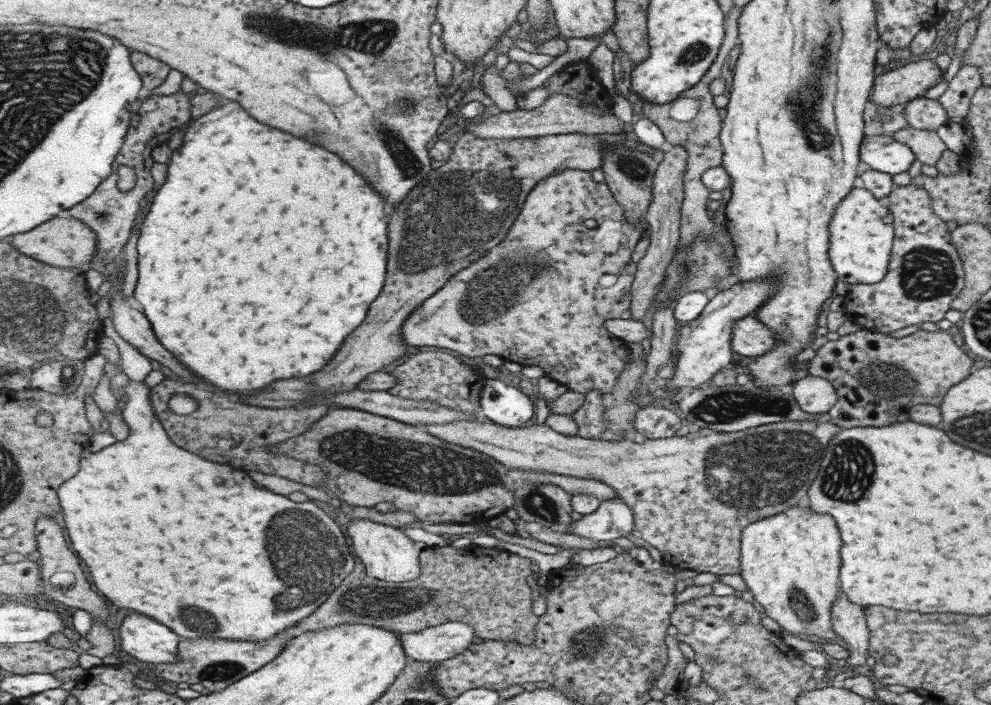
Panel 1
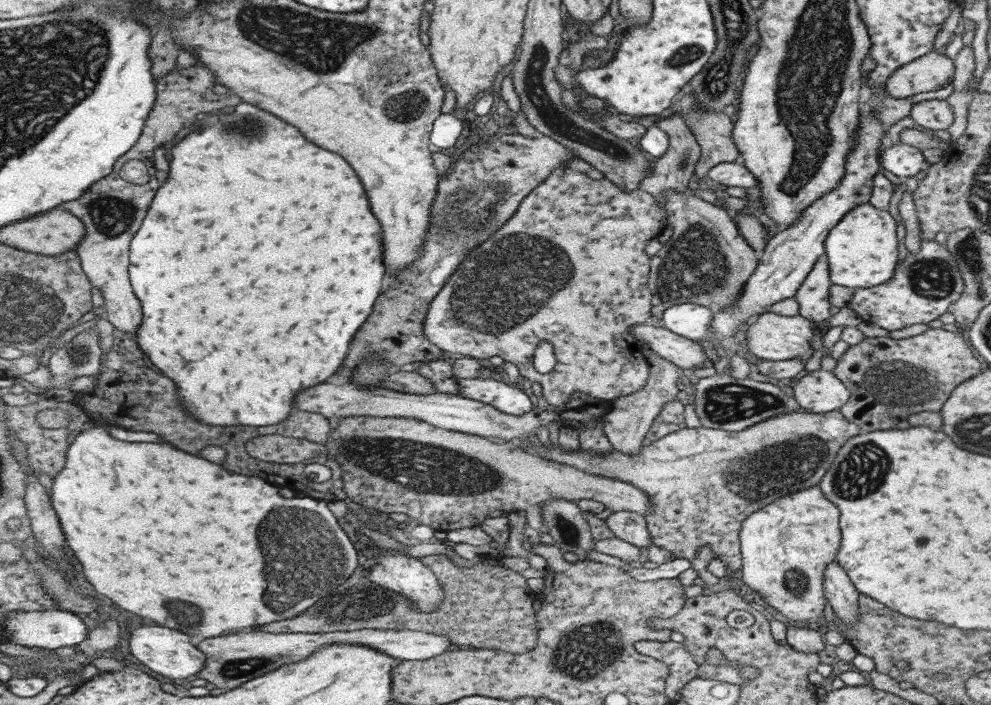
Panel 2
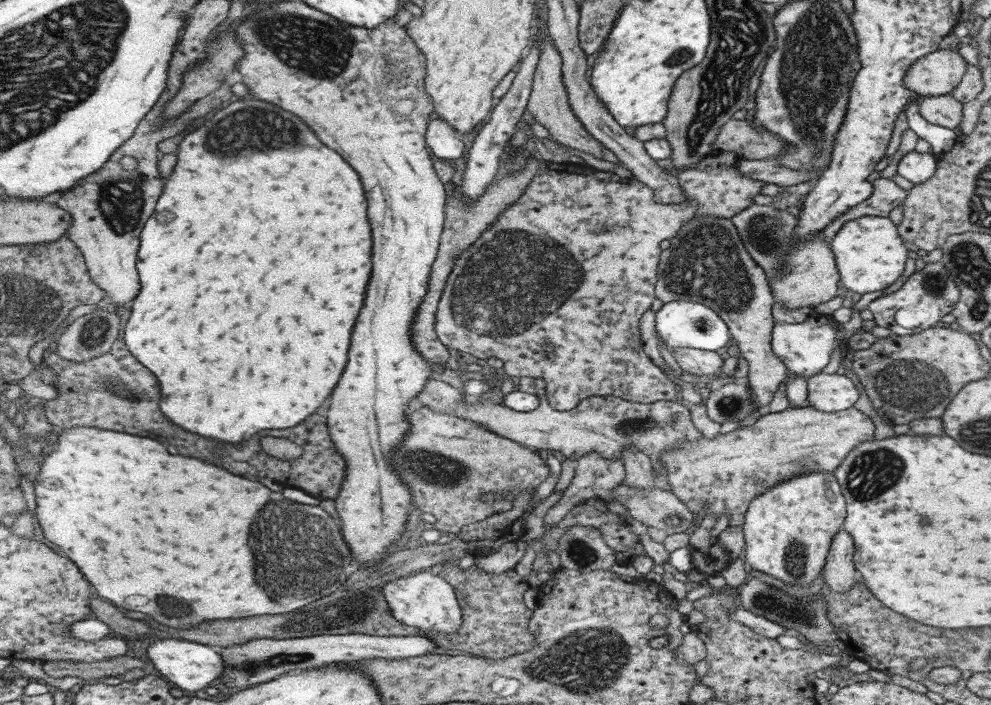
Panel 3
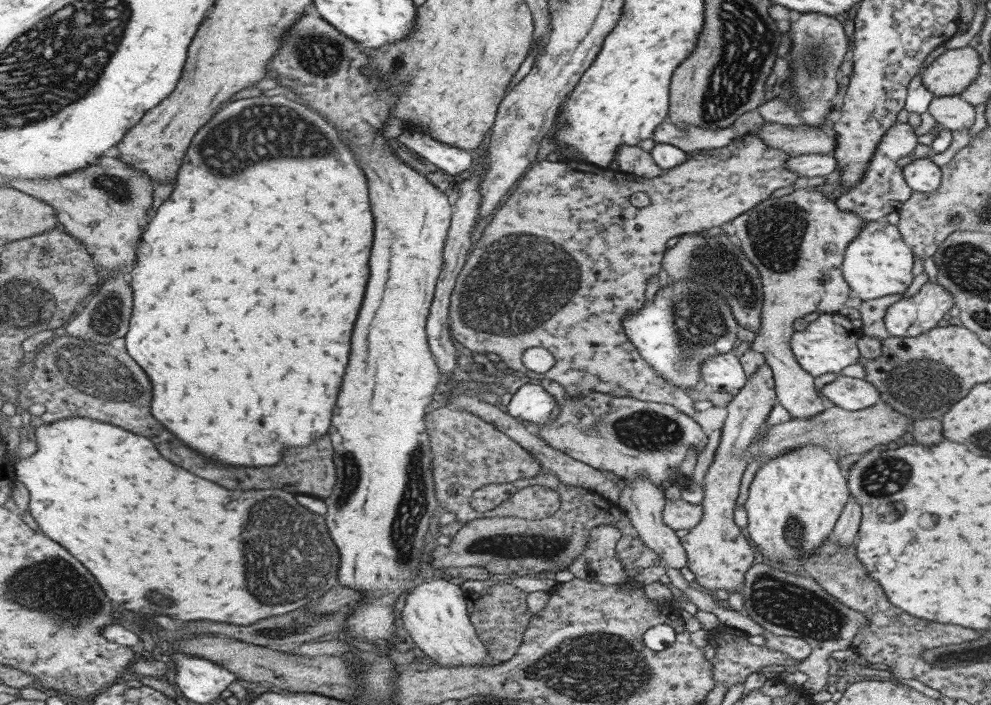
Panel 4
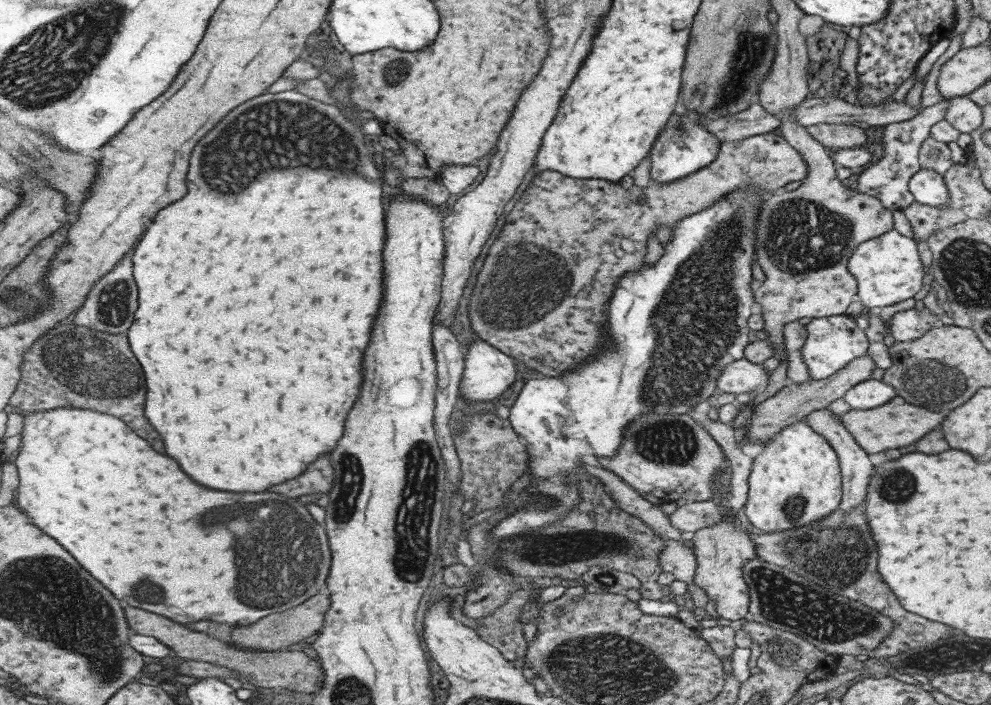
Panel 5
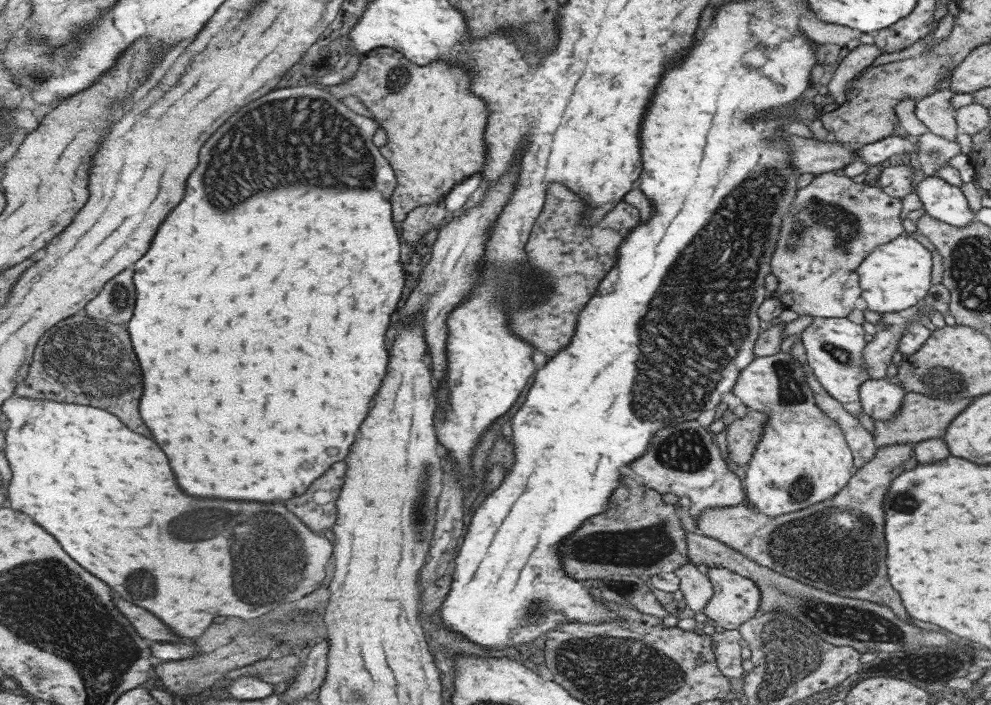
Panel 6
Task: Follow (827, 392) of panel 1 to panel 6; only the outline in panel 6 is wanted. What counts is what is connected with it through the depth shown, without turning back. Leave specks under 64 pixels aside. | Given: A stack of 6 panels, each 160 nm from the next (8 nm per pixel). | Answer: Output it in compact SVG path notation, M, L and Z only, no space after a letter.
M885 378L867 379L857 389L862 412L871 419L883 422L897 412L905 393L900 385L891 384Z

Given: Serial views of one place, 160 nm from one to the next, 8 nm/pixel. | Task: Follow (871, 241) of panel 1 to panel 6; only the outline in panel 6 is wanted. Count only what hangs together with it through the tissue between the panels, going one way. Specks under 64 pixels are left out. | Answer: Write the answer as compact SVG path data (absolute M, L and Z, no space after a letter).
M907 234L876 246L871 254L861 260L856 270L865 308L871 312L885 314L922 304L922 298L930 286L931 267L930 252Z

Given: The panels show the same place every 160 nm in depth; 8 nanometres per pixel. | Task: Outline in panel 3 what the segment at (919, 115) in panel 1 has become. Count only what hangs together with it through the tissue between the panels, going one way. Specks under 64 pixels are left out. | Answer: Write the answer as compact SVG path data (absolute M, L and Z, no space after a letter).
M952 93L934 97L923 97L918 104L921 118L943 129L953 129L960 124L962 104Z

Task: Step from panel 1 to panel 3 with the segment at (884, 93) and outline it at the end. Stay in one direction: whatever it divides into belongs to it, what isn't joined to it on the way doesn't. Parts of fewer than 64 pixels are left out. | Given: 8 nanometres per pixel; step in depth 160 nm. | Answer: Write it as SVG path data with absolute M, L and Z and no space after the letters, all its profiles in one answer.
M953 47L937 49L918 58L904 74L904 87L912 94L934 97L953 93L967 62Z

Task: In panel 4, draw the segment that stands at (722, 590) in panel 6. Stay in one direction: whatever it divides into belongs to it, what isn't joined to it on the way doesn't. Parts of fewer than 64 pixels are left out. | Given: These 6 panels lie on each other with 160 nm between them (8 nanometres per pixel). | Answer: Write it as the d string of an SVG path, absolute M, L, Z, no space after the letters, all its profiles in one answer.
M763 363L747 376L744 385L726 406L727 415L720 429L719 444L703 477L701 520L680 538L685 551L686 567L694 574L697 584L707 590L740 592L744 572L753 564L753 550L734 523L732 512L739 490L739 479L748 465L744 454L749 443L763 428L775 403L772 372Z

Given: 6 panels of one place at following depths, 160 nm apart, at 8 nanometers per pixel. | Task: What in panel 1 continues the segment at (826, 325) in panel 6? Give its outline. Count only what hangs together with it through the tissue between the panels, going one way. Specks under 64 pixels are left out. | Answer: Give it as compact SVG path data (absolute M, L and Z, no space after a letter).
M747 315L736 321L730 339L733 352L750 358L765 354L776 345L775 335L756 318Z

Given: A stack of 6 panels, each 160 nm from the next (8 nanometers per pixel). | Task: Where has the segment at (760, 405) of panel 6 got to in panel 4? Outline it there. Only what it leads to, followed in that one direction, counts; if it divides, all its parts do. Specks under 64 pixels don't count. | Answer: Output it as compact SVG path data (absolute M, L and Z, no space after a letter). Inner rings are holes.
M734 352L704 358L700 364L701 384L711 386L715 392L729 392L731 388L739 390L744 385L747 376ZM817 444L796 446L765 461L753 475L743 505L746 512L747 536L766 560L780 564L791 560L799 563L797 560L816 550L831 534L849 497L846 478L841 474L837 460L832 454L828 454L828 451Z

